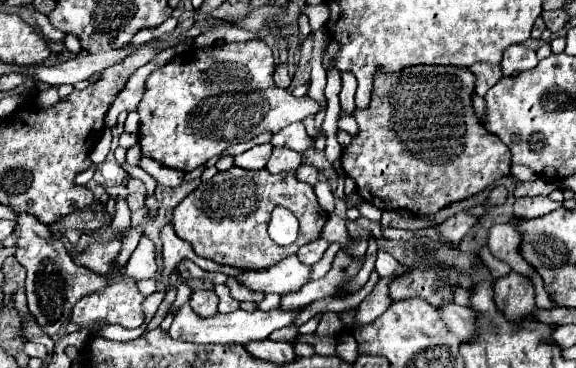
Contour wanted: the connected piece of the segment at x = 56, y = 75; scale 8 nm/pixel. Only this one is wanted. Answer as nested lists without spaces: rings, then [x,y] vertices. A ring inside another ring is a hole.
[[[126,46],[122,50],[110,50],[110,52],[102,52],[102,54],[86,54],[82,52],[80,56],[66,60],[62,64],[56,66],[38,66],[36,68],[36,76],[38,80],[50,84],[50,86],[60,86],[60,84],[76,84],[80,80],[88,80],[92,74],[102,72],[108,66],[114,66],[118,62],[122,62],[124,58],[136,54],[138,48]]]

